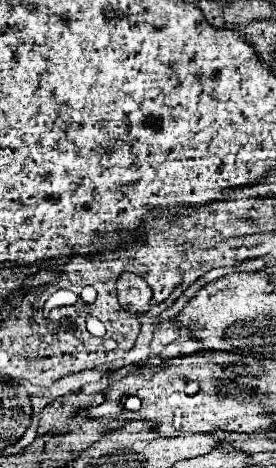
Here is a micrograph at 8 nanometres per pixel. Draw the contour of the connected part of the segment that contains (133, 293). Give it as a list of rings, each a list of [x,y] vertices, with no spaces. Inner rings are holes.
[[[124,272],[118,278],[118,300],[120,306],[126,312],[132,314],[144,314],[150,308],[150,300],[152,300],[152,290],[150,286],[144,282],[144,278],[132,274],[132,272]]]

